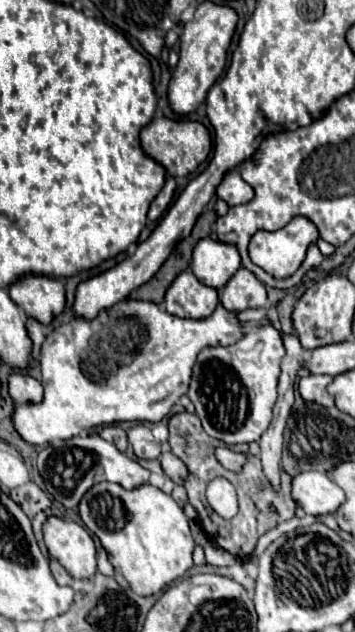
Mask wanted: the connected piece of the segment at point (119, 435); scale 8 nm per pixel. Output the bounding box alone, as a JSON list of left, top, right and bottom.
[100,425,128,451]

